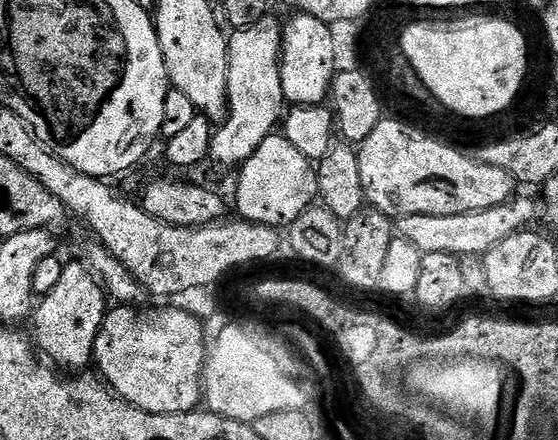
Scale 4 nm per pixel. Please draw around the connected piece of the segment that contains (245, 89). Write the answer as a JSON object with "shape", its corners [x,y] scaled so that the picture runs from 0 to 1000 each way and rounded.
{"shape":[[[489,36],[464,45],[464,55],[450,55],[434,68],[418,68],[410,91],[410,161],[407,164],[407,218],[410,220],[410,257],[403,275],[382,298],[382,325],[375,339],[380,366],[396,377],[430,380],[478,318],[482,307],[498,293],[514,234],[507,218],[507,182],[504,180],[504,82],[505,52],[495,50]]]}

